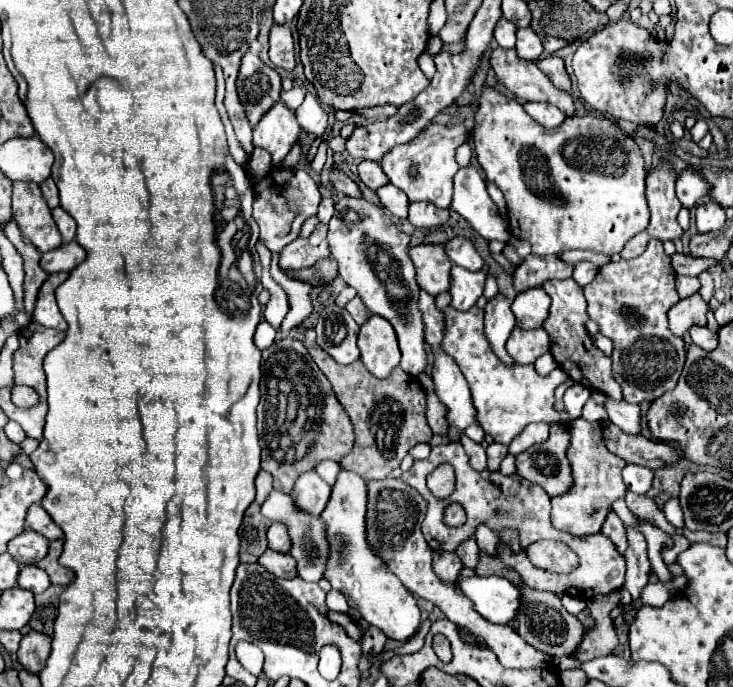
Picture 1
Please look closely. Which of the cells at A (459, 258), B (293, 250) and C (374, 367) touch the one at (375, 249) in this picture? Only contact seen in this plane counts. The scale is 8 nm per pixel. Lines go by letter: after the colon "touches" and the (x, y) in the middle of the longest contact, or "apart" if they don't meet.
A: apart
B: touches (327, 240)
C: touches (395, 334)

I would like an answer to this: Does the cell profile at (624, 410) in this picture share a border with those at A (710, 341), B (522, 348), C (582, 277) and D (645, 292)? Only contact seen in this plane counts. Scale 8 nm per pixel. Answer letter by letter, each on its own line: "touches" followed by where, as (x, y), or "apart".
A: apart
B: apart
C: apart
D: touches (630, 402)

